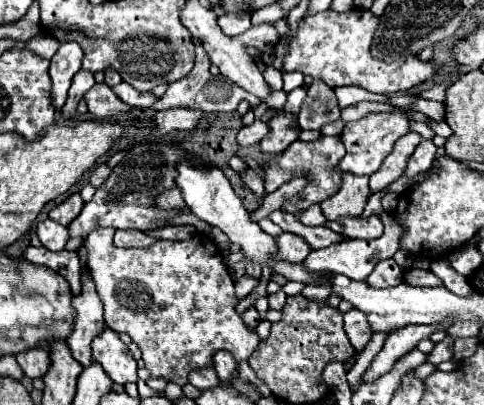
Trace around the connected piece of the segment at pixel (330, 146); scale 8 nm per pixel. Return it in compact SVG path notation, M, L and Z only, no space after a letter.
M319 137L317 141L311 141L311 143L305 143L305 141L293 141L279 157L273 157L271 161L265 161L261 163L261 169L265 173L263 177L263 183L265 183L265 195L277 191L283 183L295 179L295 177L305 177L307 179L307 185L301 193L293 195L291 199L287 199L281 209L287 211L287 213L299 213L299 211L305 211L307 207L315 205L315 203L321 203L323 199L335 195L339 191L339 185L341 185L341 177L343 173L339 173L339 161L343 159L345 155L345 147L343 143L339 141L339 137Z

